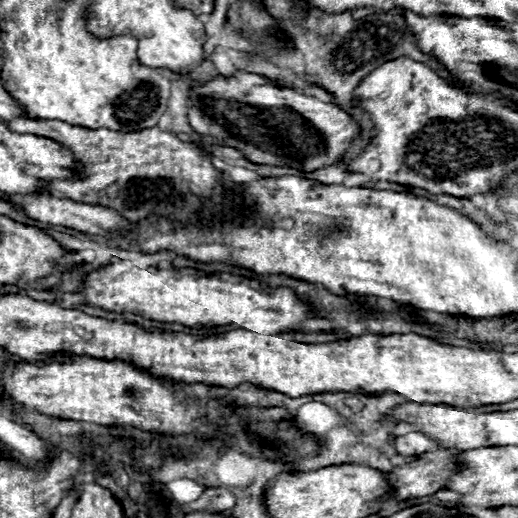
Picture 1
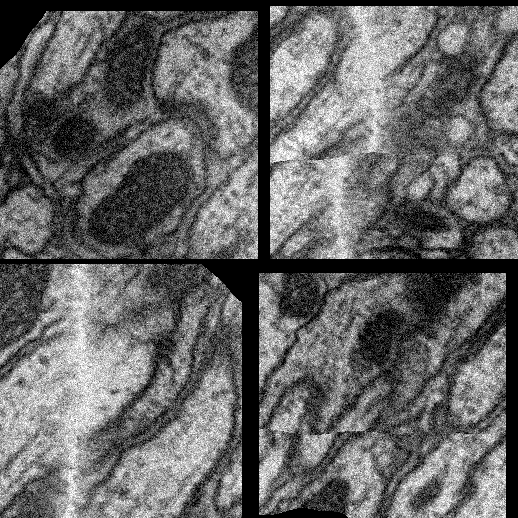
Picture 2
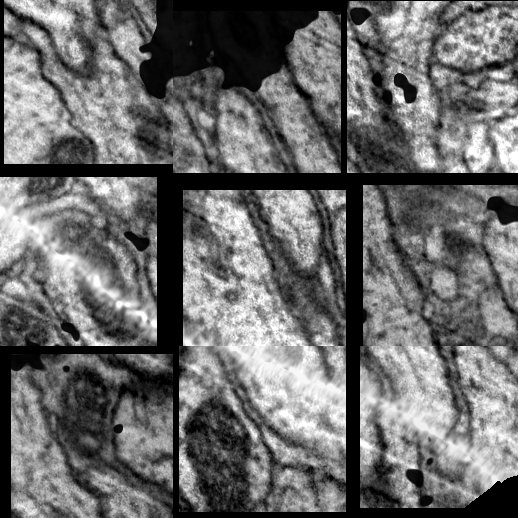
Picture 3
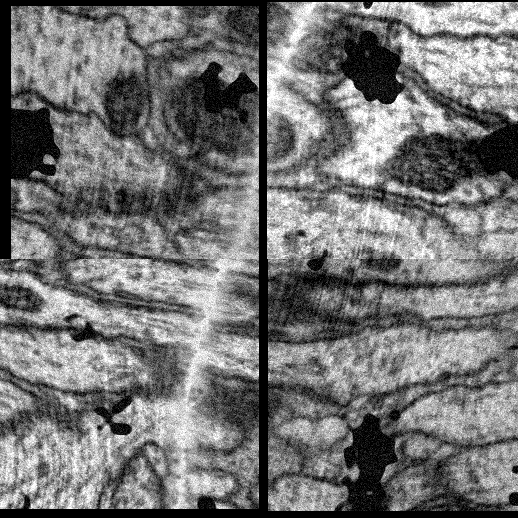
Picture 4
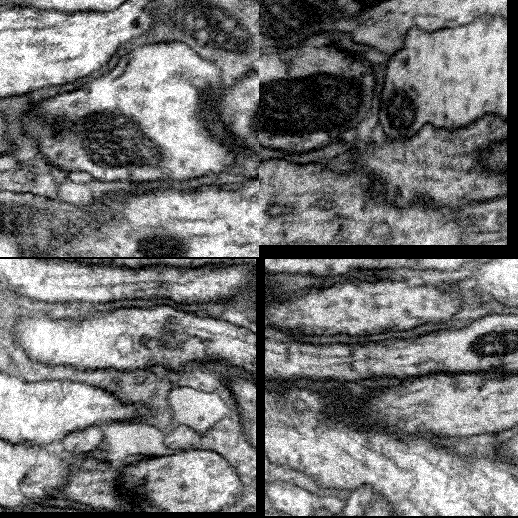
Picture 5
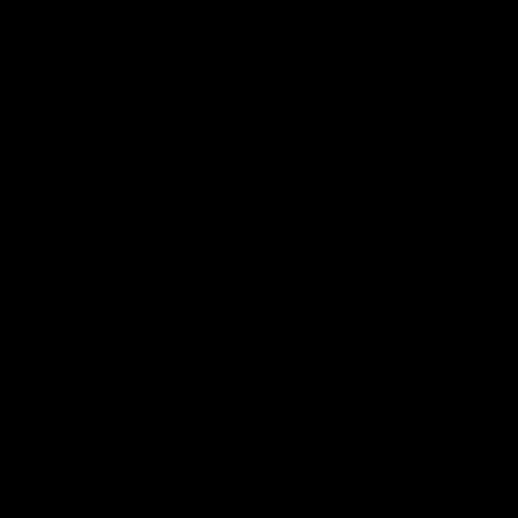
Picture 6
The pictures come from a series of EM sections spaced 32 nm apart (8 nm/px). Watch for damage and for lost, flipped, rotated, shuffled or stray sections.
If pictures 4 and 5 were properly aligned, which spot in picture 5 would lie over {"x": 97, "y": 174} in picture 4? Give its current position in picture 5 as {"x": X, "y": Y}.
{"x": 421, "y": 180}

